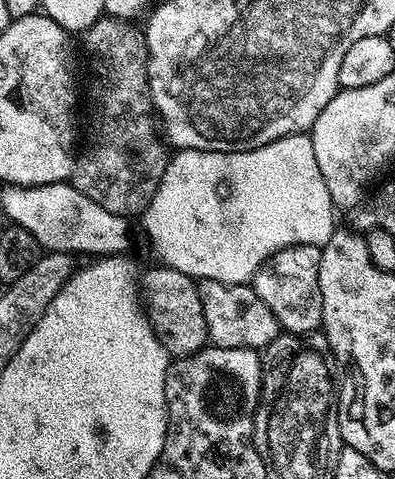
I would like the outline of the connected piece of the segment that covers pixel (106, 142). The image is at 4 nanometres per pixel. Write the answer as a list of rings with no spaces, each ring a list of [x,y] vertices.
[[[101,17],[84,32],[90,62],[90,84],[84,99],[90,102],[90,128],[82,152],[81,147],[77,152],[72,176],[74,188],[84,197],[104,205],[108,213],[127,217],[145,212],[168,162],[167,144],[160,138],[148,98],[146,37],[143,28],[134,23],[129,18]]]

